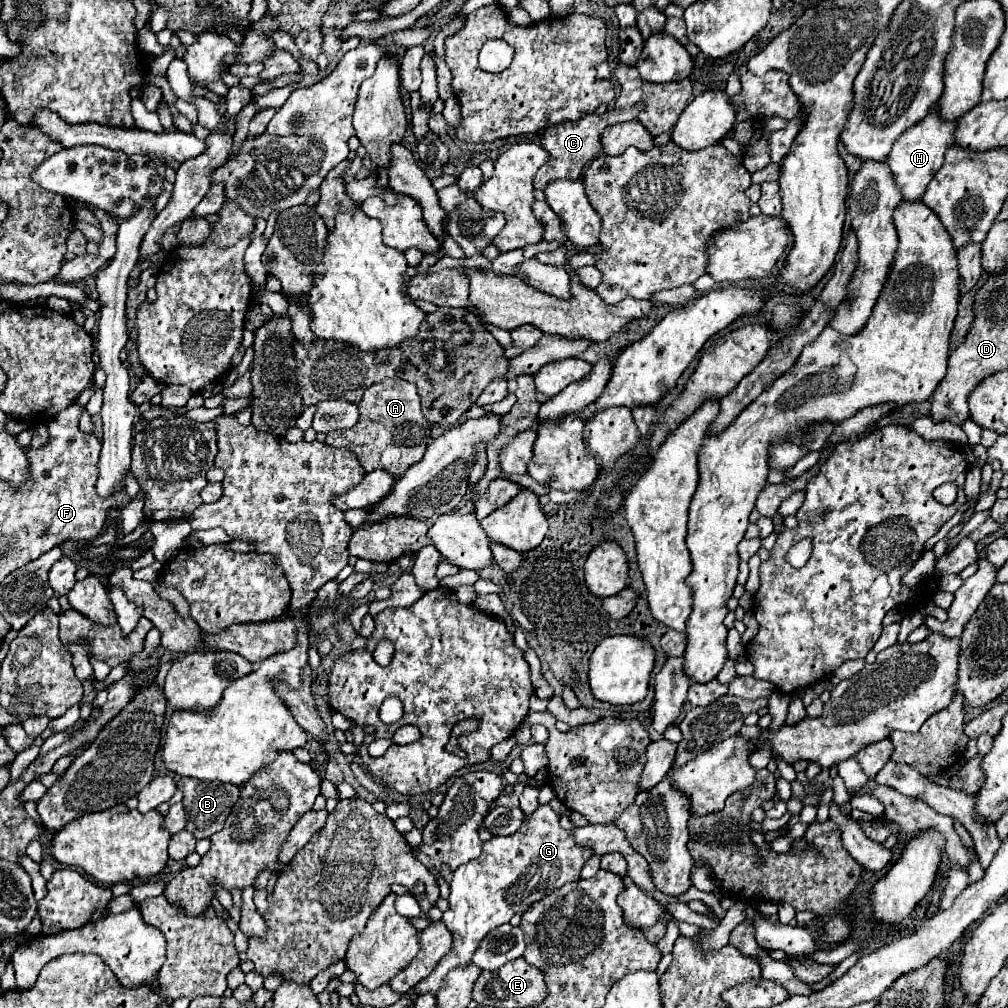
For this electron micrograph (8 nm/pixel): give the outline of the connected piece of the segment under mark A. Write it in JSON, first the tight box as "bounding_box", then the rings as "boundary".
{"bounding_box":[324,378,430,476],"boundary":[[[388,378],[384,382],[372,384],[358,402],[358,412],[360,418],[354,428],[328,432],[324,442],[328,446],[352,450],[364,472],[386,470],[392,476],[402,476],[414,462],[424,456],[430,440],[430,424],[420,410],[416,386],[400,378]]]}

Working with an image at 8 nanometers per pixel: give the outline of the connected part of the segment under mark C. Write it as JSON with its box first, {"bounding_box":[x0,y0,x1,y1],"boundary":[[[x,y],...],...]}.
{"bounding_box":[534,106,640,190],"boundary":[[[628,106],[624,110],[620,108],[610,108],[606,114],[586,114],[582,116],[578,122],[560,122],[556,126],[550,126],[546,130],[546,134],[542,136],[540,144],[542,148],[548,152],[548,162],[544,166],[540,166],[540,170],[534,176],[534,188],[536,190],[544,190],[544,186],[548,186],[548,182],[552,180],[560,180],[560,178],[568,178],[568,180],[578,180],[582,176],[584,166],[594,160],[600,154],[600,132],[610,126],[610,124],[618,124],[618,122],[626,122],[626,120],[634,120],[636,114],[640,112],[640,106]]]}

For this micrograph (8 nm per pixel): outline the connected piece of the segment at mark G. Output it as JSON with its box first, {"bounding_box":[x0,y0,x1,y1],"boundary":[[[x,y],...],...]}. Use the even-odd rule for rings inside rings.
{"bounding_box":[414,804,592,994],"boundary":[[[550,804],[538,806],[530,816],[526,816],[524,826],[520,826],[520,830],[516,834],[512,834],[508,838],[494,836],[490,842],[484,842],[484,850],[482,850],[480,858],[460,866],[460,870],[456,870],[456,874],[450,882],[450,908],[443,913],[442,920],[446,922],[446,928],[452,930],[452,936],[454,936],[452,950],[438,962],[436,970],[428,978],[424,978],[420,984],[416,984],[414,990],[418,994],[428,994],[428,992],[434,994],[440,988],[440,982],[442,982],[444,974],[448,974],[448,970],[470,964],[476,946],[480,946],[482,938],[492,928],[510,922],[510,918],[514,914],[524,914],[534,902],[552,894],[556,888],[562,888],[568,882],[576,882],[580,878],[580,870],[582,870],[584,862],[590,856],[592,856],[592,848],[584,848],[584,846],[576,844],[572,832],[564,830],[560,826],[560,814]]]}

